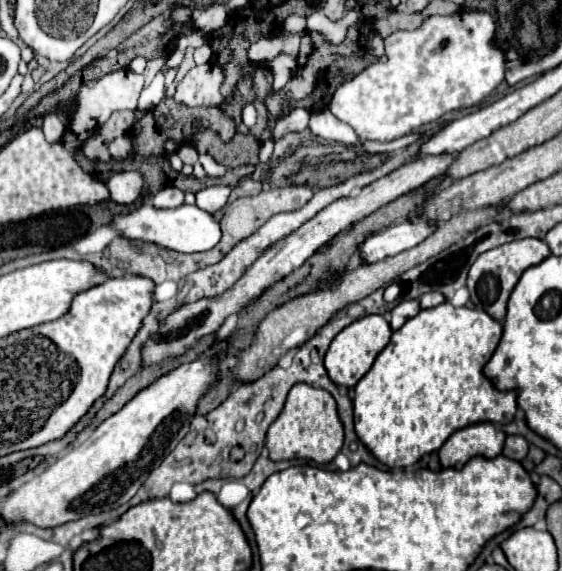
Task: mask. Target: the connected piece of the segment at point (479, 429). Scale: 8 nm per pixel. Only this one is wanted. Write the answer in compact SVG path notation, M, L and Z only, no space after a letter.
M474 423L468 425L448 437L448 441L440 447L438 457L442 467L460 469L464 467L472 457L486 457L492 459L502 453L506 441L506 433L498 429L494 423Z

